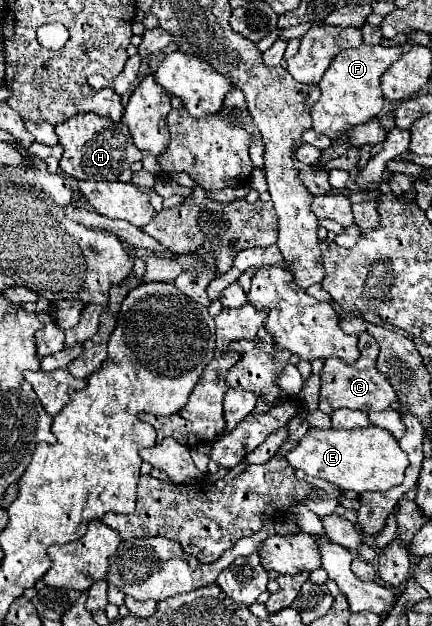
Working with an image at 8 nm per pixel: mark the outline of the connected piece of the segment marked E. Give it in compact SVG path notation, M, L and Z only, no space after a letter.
M374 425L352 431L310 427L298 445L288 451L286 459L294 469L302 469L306 475L326 479L340 489L352 489L356 493L388 491L404 481L404 471L408 467L408 457L398 441L386 429Z

